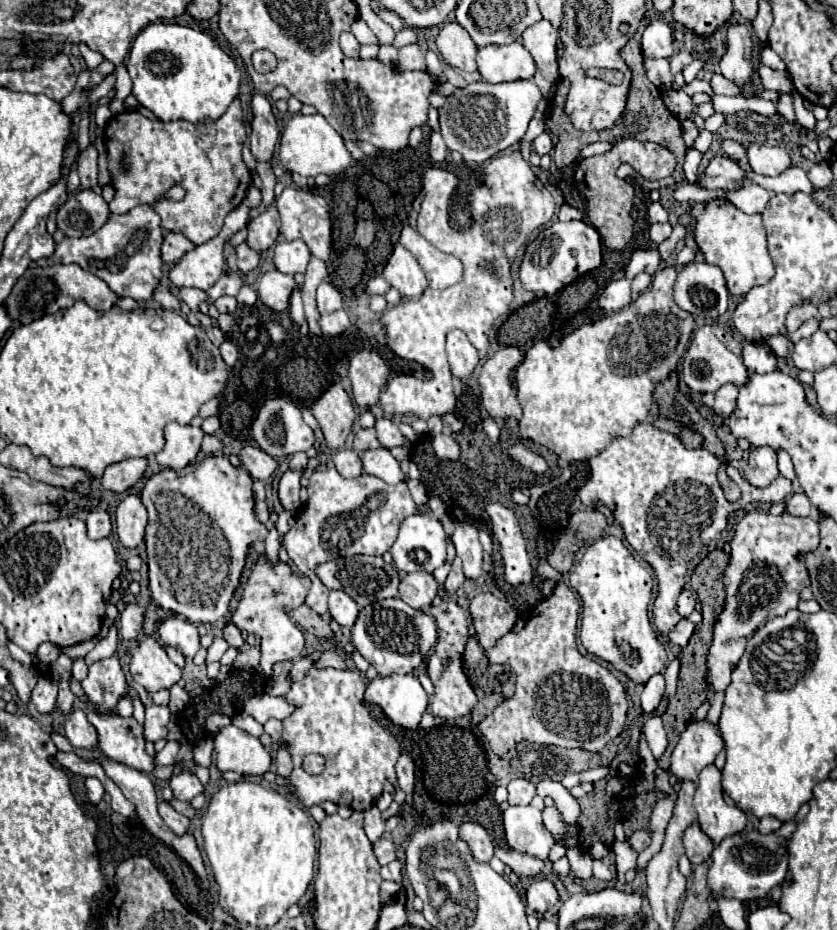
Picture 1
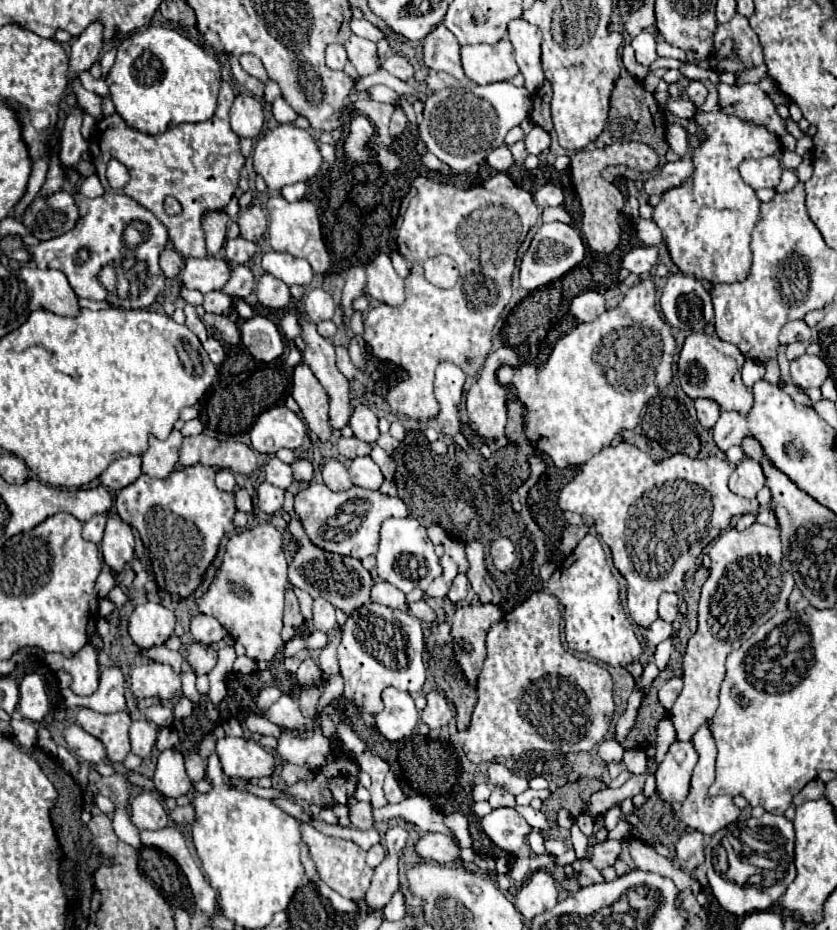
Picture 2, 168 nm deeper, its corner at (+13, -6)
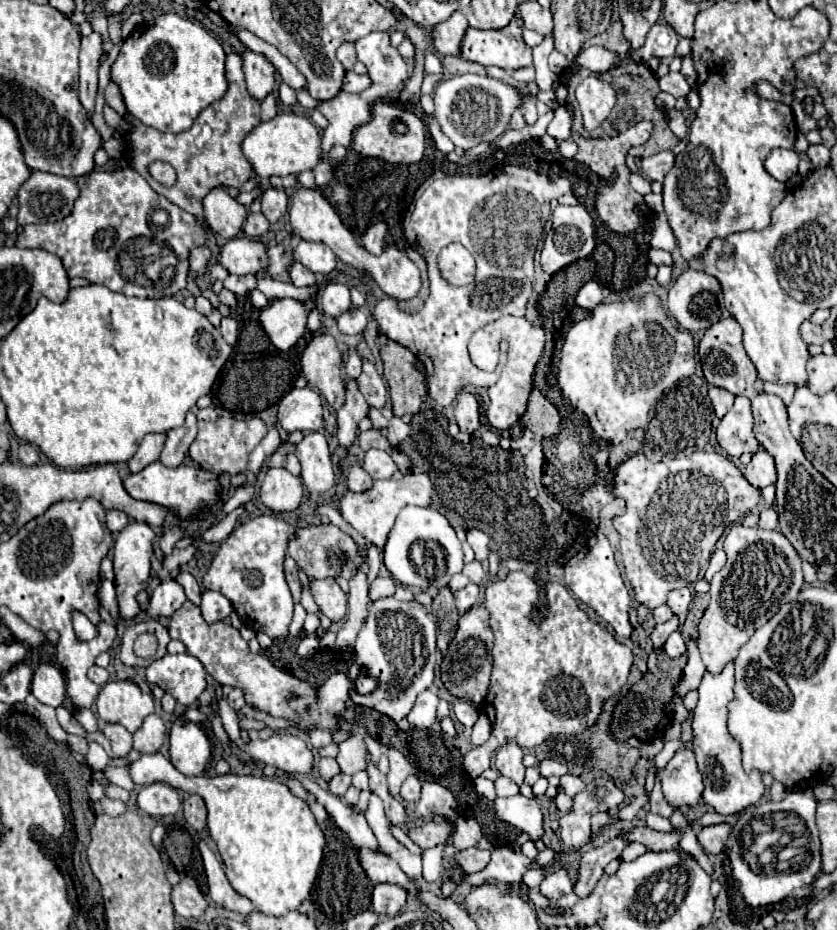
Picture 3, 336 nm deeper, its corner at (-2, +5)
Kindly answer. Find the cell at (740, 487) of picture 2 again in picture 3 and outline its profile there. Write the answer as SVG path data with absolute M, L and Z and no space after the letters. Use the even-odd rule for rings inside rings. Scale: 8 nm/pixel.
M758 449L752 457L752 461L744 467L744 477L758 489L764 489L768 485L776 483L776 467L774 459L768 455L768 451Z

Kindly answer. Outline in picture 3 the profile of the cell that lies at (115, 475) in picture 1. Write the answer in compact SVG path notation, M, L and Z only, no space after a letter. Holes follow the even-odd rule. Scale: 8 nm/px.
M164 433L146 435L146 437L142 439L142 443L138 445L138 451L134 453L134 457L128 461L128 469L130 469L132 473L138 473L138 471L142 471L144 467L148 467L150 463L158 461L158 457L160 457L160 453L162 453L164 439L166 439Z

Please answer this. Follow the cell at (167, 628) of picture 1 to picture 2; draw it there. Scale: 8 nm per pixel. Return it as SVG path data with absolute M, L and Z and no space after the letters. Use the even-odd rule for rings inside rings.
M157 602L135 606L127 620L127 632L131 640L141 648L163 644L173 634L173 628L175 614Z

